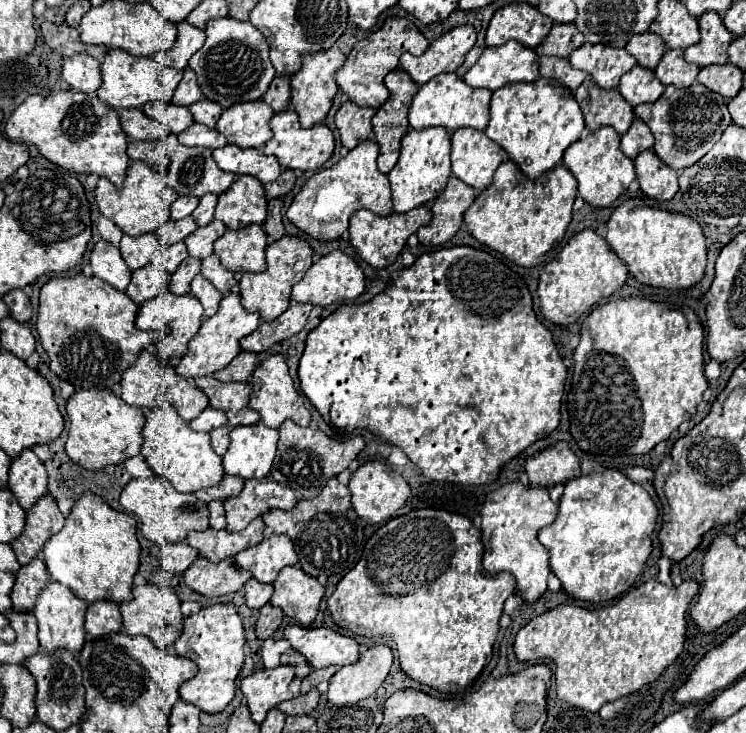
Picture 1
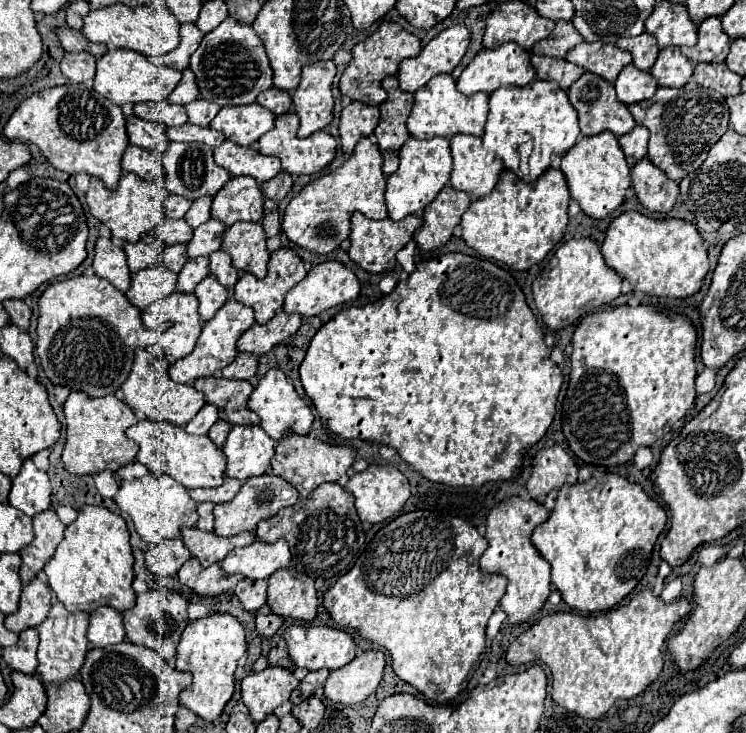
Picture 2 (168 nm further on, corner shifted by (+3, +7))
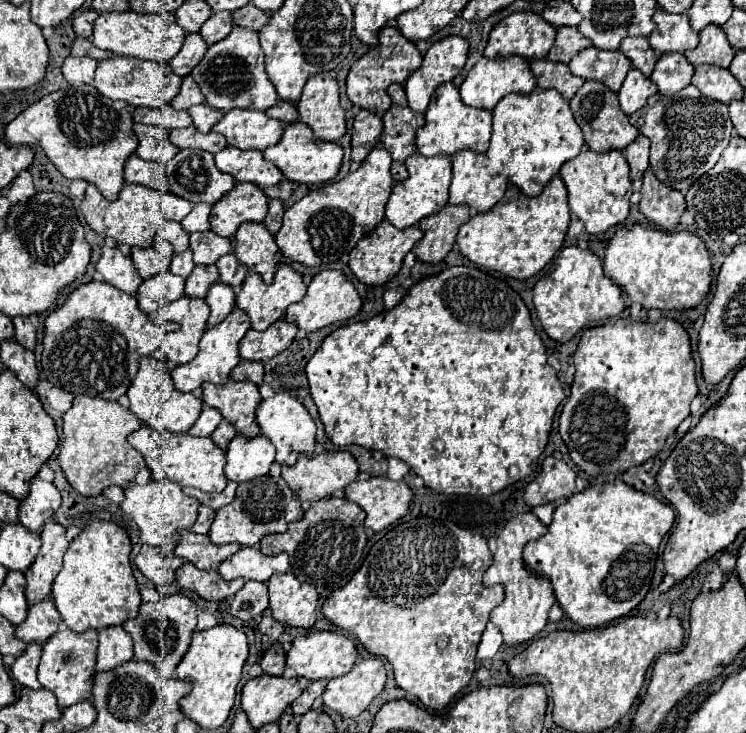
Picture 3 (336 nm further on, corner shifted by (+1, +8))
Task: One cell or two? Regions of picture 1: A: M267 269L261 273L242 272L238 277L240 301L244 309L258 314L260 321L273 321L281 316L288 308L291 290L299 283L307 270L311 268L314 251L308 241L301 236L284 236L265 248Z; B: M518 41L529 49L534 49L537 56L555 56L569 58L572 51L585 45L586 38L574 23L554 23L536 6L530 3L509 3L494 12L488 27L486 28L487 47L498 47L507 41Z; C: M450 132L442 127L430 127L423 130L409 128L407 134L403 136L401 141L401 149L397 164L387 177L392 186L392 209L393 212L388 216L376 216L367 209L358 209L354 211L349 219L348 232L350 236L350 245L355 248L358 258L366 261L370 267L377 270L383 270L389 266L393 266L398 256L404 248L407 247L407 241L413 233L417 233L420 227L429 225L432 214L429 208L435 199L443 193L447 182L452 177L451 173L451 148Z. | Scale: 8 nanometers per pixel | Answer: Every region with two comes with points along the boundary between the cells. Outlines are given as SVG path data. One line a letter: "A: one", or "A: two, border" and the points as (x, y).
A: one
B: two, border (554, 23), (544, 37), (534, 50)
C: two, border (428, 205), (415, 206), (405, 212), (393, 212)

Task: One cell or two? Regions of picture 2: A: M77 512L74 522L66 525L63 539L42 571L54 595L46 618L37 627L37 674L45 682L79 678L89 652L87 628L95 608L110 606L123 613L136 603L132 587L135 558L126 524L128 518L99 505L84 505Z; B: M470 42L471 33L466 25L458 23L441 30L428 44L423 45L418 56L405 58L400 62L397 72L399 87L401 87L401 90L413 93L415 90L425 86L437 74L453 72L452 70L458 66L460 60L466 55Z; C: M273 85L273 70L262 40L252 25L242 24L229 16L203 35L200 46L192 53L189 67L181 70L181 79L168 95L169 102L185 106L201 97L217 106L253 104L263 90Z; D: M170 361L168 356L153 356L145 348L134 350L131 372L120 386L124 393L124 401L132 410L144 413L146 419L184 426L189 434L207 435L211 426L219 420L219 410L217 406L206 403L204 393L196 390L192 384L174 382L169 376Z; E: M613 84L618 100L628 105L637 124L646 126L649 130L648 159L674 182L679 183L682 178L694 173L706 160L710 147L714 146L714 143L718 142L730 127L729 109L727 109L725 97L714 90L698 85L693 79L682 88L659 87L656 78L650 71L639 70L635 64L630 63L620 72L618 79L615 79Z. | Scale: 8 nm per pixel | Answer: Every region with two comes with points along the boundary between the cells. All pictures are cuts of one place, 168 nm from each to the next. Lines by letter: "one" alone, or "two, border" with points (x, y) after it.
A: two, border (54, 600), (58, 600), (72, 612), (82, 610), (89, 613)
B: one
C: two, border (189, 66), (197, 85), (199, 96)
D: two, border (206, 404), (194, 415), (183, 425)
E: two, border (658, 86), (653, 94), (646, 99), (635, 101), (628, 105)

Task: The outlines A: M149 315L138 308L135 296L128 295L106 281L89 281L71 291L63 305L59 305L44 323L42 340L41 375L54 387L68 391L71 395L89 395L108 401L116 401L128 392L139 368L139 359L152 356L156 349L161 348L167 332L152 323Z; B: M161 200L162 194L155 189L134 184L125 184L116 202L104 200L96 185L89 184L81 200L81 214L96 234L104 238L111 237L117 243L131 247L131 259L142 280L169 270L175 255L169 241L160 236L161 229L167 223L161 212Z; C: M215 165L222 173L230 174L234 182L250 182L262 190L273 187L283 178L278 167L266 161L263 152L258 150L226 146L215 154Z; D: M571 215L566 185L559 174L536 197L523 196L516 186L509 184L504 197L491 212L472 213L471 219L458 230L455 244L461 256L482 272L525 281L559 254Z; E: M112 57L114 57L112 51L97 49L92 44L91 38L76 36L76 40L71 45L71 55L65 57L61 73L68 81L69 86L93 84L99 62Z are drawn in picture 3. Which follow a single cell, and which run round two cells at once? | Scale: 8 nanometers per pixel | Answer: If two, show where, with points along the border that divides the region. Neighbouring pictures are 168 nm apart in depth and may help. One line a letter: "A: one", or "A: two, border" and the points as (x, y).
A: one
B: two, border (159, 235), (146, 248), (135, 246), (131, 248)
C: one
D: one
E: two, border (71, 53), (73, 56), (91, 56), (98, 62)

